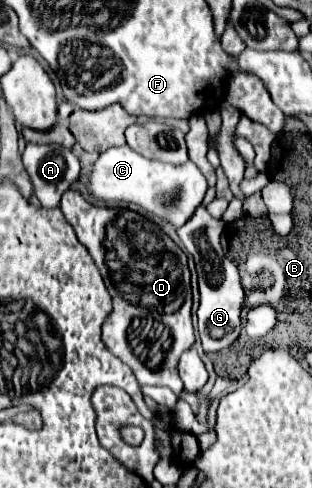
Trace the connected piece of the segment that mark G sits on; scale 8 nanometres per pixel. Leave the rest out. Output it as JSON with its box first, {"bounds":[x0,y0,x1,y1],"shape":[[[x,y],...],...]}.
{"bounds":[177,205,245,353],"shape":[[[199,205],[193,217],[181,229],[177,229],[177,235],[181,239],[181,249],[193,257],[197,269],[199,295],[201,295],[197,317],[199,317],[199,337],[205,353],[221,351],[229,347],[237,339],[241,329],[241,307],[243,307],[245,291],[239,283],[239,271],[235,263],[225,255],[221,247],[223,227],[225,227],[223,221],[213,219],[207,213],[207,209]]]}

